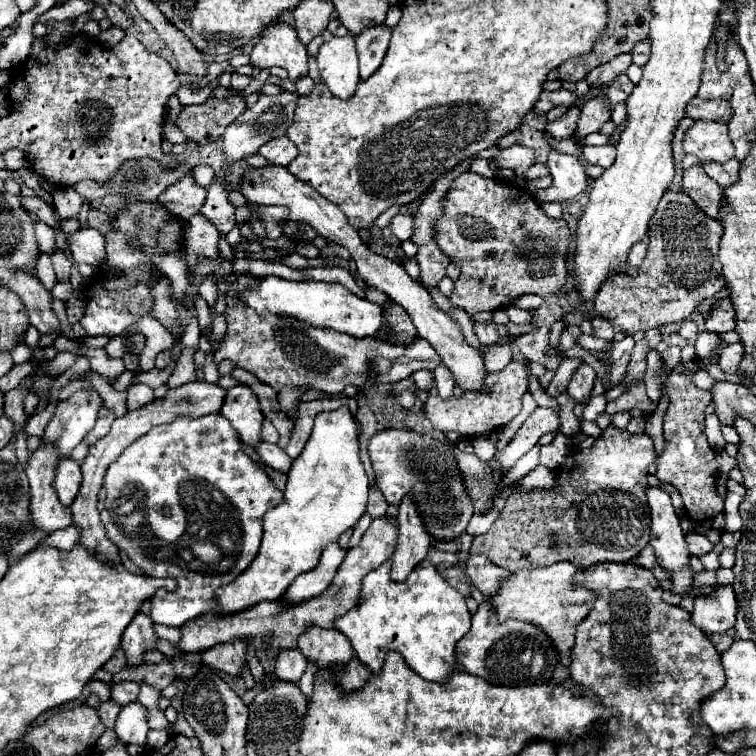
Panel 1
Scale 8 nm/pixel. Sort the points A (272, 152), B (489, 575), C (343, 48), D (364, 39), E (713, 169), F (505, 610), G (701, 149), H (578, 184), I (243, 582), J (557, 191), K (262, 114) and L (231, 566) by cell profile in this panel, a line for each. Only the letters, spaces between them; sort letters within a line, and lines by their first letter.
A
B
C
D
E
F
G
H J
I
K
L

